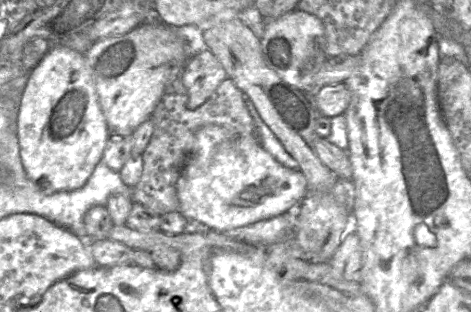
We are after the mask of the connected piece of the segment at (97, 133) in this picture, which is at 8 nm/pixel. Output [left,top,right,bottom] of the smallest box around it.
[16,44,109,194]

